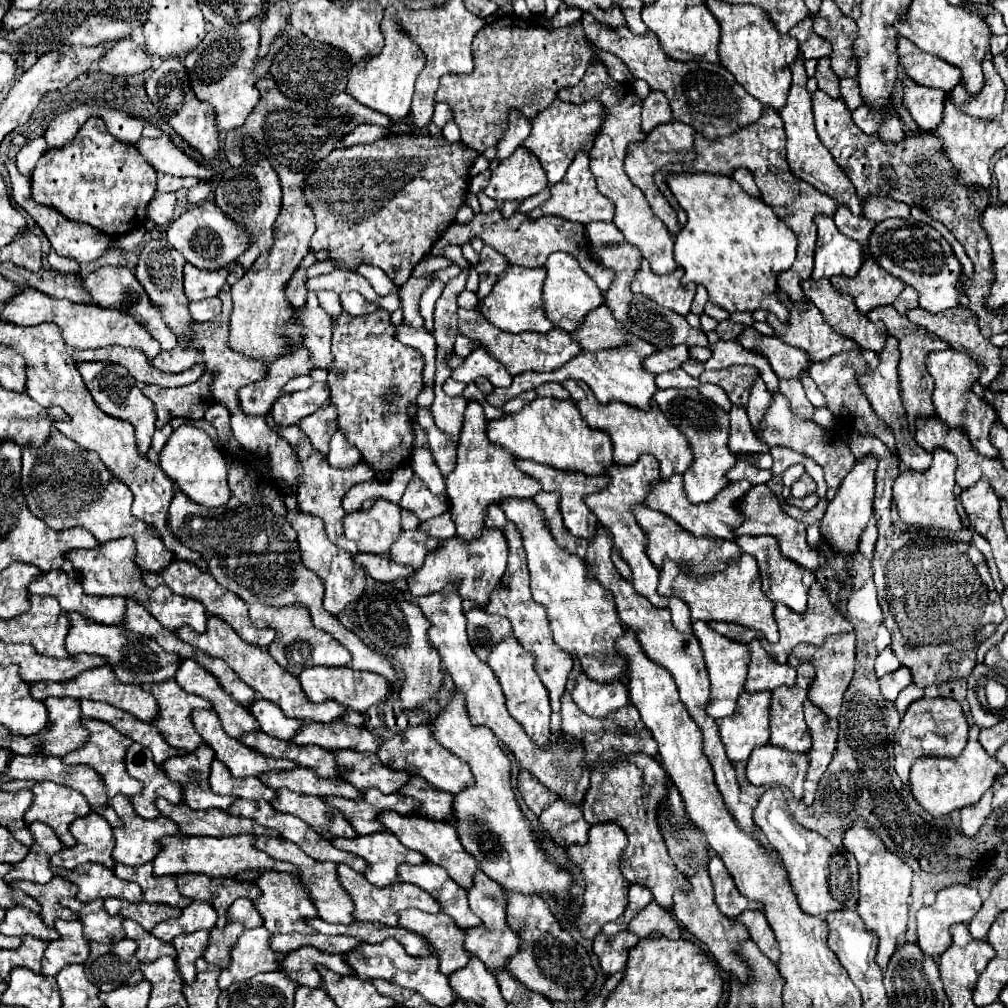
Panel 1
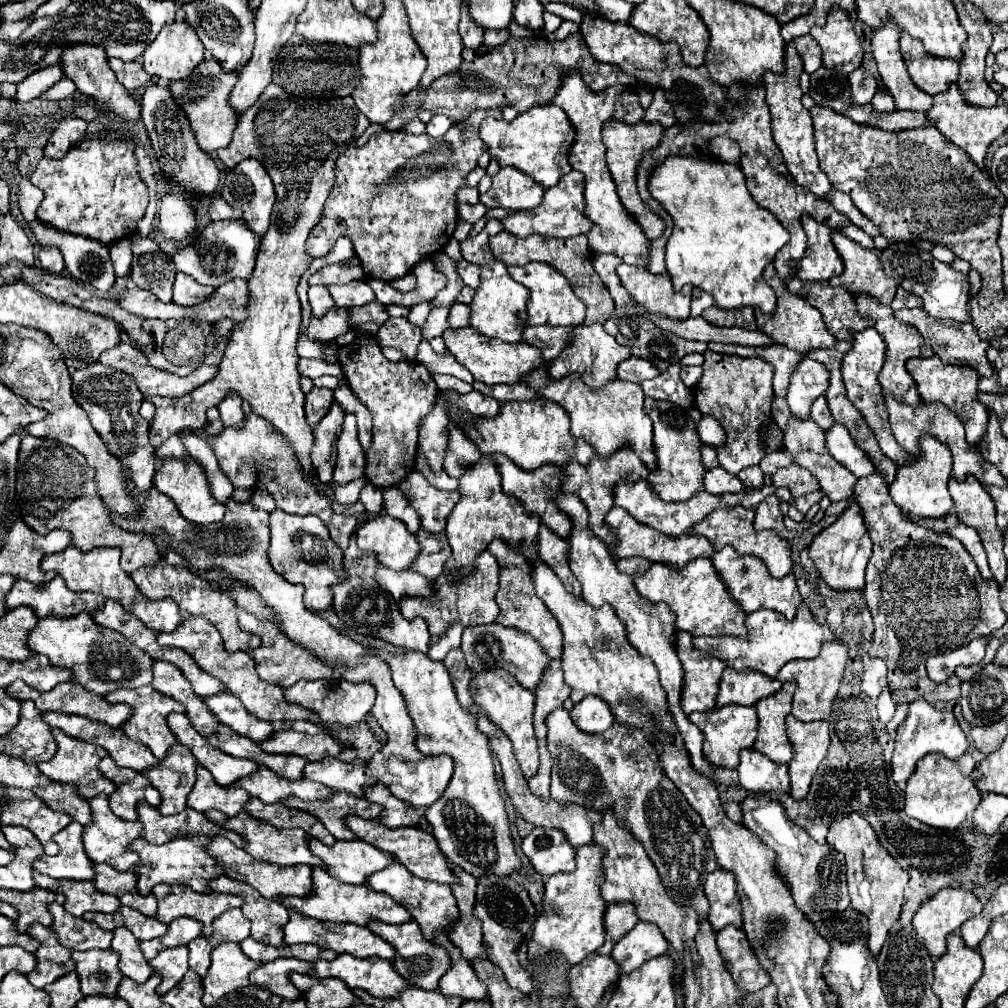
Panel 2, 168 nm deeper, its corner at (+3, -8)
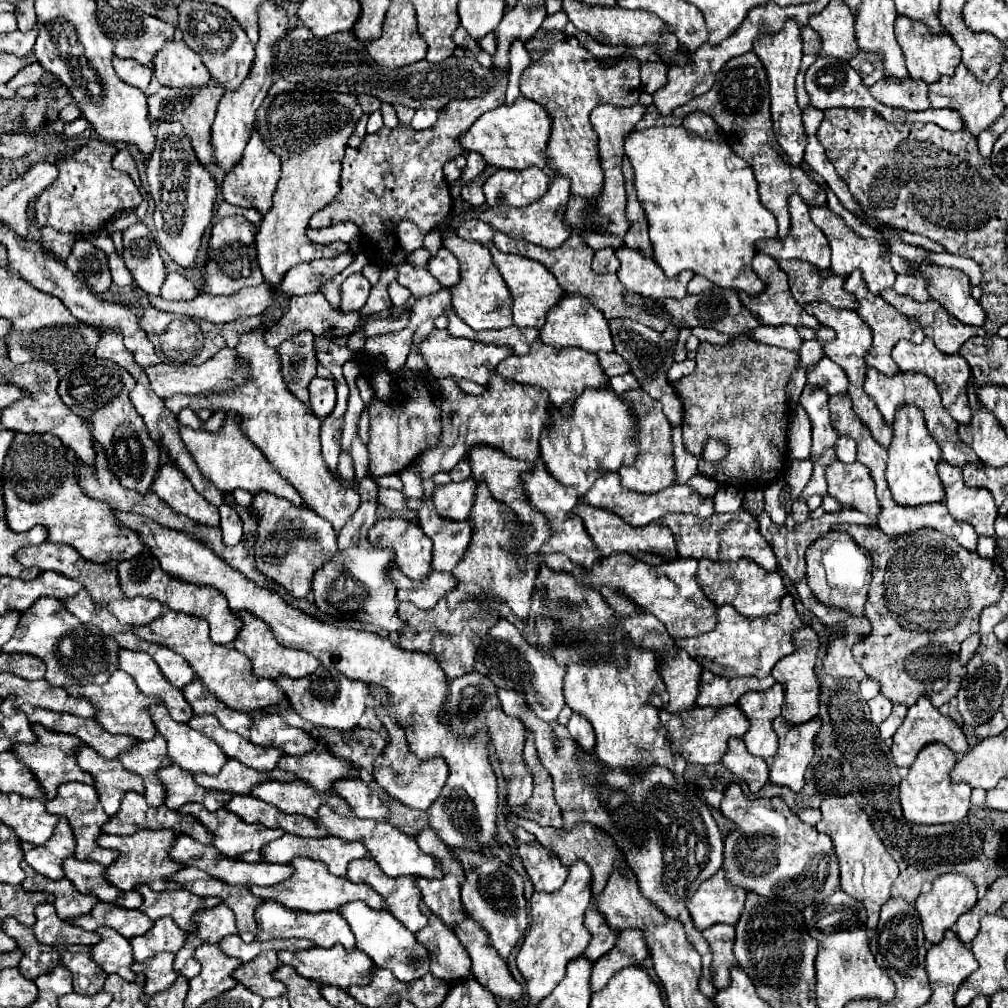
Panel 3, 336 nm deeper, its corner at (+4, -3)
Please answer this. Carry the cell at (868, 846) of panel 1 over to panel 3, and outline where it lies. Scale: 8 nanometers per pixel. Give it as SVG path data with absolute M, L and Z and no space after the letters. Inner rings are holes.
M826 795L820 803L820 811L822 819L816 823L816 829L828 833L834 843L834 851L840 861L840 889L864 903L868 913L868 929L876 929L880 907L890 899L890 887L898 877L898 865L852 795Z

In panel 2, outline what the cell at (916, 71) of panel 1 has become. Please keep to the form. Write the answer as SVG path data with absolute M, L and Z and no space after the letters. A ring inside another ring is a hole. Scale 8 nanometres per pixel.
M909 34L901 36L901 54L915 86L931 96L947 90L959 78L959 64L925 54L921 42Z

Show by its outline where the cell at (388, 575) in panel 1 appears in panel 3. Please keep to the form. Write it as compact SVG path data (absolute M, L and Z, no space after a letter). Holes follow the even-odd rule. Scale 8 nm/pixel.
M392 569L392 579L396 581L398 599L410 601L418 609L432 609L442 597L446 597L458 583L452 573L432 571L424 581L412 581L398 569Z

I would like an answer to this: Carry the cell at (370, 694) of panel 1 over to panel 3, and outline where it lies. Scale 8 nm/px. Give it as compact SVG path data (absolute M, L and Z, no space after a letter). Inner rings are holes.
M318 667L312 675L302 677L302 679L290 679L282 675L276 679L276 685L284 691L290 707L302 719L320 727L342 729L342 731L348 731L358 725L366 709L366 699L370 695L368 685L364 685L362 681L352 681L344 677L342 673L336 673L336 669L324 669L324 667Z

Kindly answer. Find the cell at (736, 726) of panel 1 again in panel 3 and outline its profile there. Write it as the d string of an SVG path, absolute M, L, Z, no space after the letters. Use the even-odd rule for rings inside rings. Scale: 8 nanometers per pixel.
M736 705L720 707L720 709L700 709L694 707L684 713L668 713L660 709L660 721L668 731L668 741L672 745L672 753L680 753L690 763L720 763L728 749L730 737L742 737L748 731L748 719Z

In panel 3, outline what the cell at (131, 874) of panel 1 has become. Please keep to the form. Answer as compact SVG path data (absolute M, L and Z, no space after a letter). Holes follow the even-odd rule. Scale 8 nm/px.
M68 857L64 861L64 877L86 895L94 895L100 901L114 903L122 909L138 909L140 895L134 893L120 893L120 889L112 889L104 881L104 865L92 861L80 861L76 857Z

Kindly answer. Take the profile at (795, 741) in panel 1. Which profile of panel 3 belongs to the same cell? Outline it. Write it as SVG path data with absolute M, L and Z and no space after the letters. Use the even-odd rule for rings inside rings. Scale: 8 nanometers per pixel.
M774 683L766 691L752 691L740 697L736 703L738 709L750 721L750 729L744 735L744 743L748 751L762 759L772 759L776 755L776 733L772 729L772 721L780 715L784 703L784 687Z

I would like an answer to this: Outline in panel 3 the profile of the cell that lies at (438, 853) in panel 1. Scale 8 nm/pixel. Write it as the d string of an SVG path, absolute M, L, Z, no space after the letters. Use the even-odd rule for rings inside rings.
M322 805L318 809L318 817L314 819L316 827L322 827L328 831L328 835L338 837L342 841L360 841L366 849L368 855L380 865L380 869L388 877L400 877L400 875L412 875L412 877L442 877L442 869L436 865L436 857L420 853L420 847L416 845L416 839L412 835L402 833L388 821L374 821L374 819L358 819L352 815L340 817L336 815L328 805Z

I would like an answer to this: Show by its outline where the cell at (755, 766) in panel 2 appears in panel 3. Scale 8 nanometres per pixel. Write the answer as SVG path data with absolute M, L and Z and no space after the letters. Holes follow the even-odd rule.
M732 737L728 741L728 751L722 757L722 765L730 769L734 775L746 781L748 789L752 793L758 793L768 783L768 765L760 757L752 757L746 751L746 745L742 739Z

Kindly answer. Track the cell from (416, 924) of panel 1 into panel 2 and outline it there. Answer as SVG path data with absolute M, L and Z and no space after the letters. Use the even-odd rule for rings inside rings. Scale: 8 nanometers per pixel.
M373 922L373 926L369 926L369 930L373 930L375 934L379 934L381 938L385 938L387 942L391 942L395 946L397 958L393 960L393 966L405 980L409 980L411 984L417 984L423 990L437 990L441 976L449 970L449 952L445 948L441 948L439 944L427 940L421 934L421 928L417 926L417 922L405 922L405 924Z

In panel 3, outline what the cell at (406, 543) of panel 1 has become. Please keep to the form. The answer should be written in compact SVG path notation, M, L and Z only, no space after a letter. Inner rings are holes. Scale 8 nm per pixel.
M424 483L422 507L418 509L420 527L432 539L432 567L434 571L452 573L452 569L462 561L470 539L472 539L472 525L470 521L450 521L436 513L432 505L434 483Z

